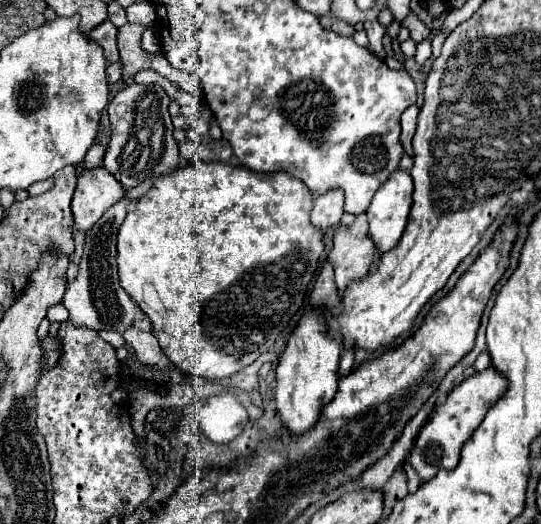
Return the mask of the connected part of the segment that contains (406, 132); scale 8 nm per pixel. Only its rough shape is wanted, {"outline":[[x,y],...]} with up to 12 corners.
{"outline":[[409,106],[401,116],[401,144],[413,154],[413,134],[419,106]]}

